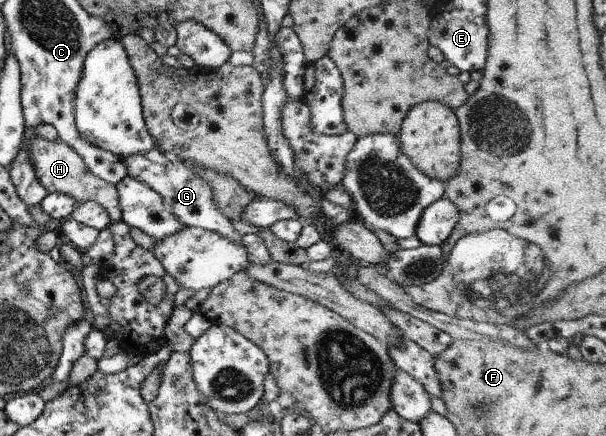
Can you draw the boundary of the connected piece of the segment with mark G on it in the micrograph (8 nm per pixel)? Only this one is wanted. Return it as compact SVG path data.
M158 148L149 149L145 153L135 153L129 157L121 157L119 161L125 165L127 176L145 184L149 189L160 195L164 207L172 212L177 221L185 226L199 227L209 231L219 233L221 237L231 239L231 243L242 245L242 236L235 233L228 219L217 211L217 205L213 201L213 193L205 181L201 181L189 166L180 162L177 158L172 158L163 154Z

